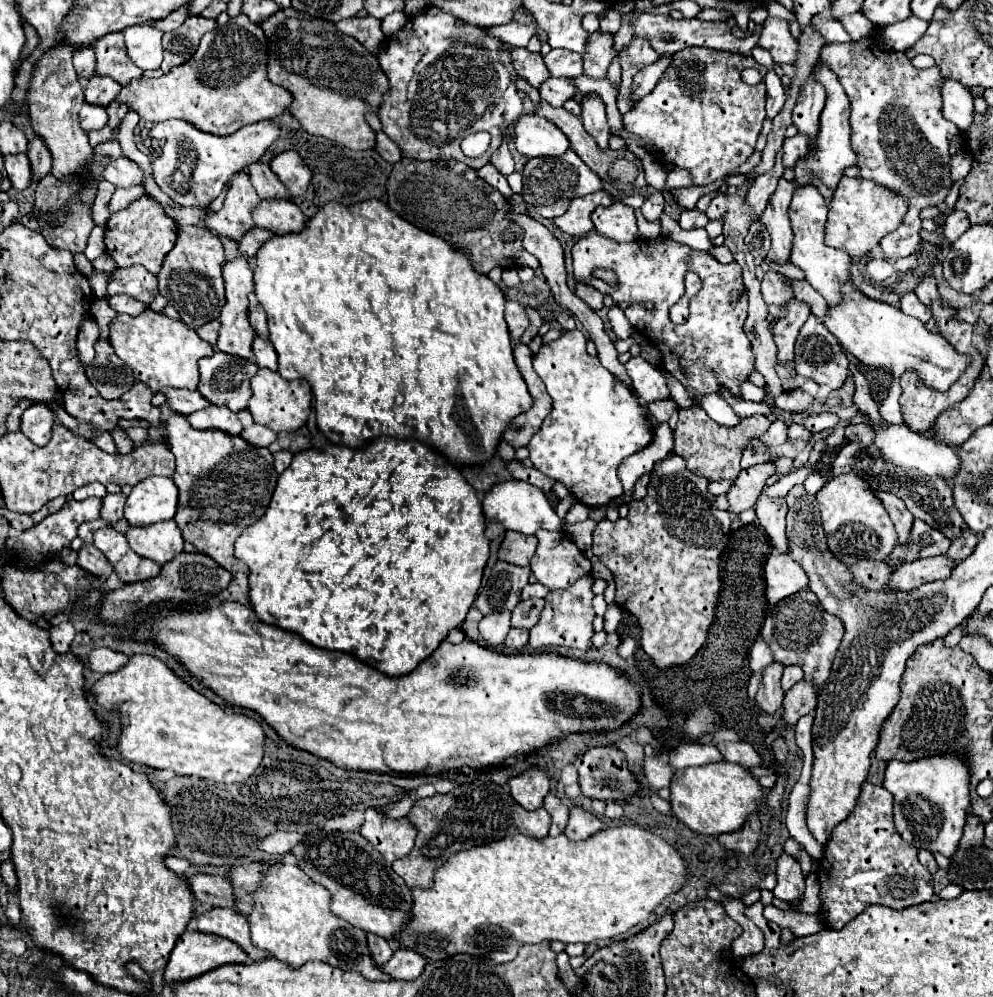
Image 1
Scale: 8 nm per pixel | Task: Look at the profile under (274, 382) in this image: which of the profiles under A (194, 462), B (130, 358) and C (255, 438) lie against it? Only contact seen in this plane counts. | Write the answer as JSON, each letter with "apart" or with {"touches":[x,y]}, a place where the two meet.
{"A":"apart","B":"apart","C":{"touches":[267,427]}}

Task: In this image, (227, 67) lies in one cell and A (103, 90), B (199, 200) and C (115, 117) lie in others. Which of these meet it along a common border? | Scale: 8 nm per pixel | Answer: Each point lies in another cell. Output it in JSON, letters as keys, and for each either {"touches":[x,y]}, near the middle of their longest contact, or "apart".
{"A":{"touches":[118,92]},"B":{"touches":[207,131]},"C":{"touches":[122,104]}}

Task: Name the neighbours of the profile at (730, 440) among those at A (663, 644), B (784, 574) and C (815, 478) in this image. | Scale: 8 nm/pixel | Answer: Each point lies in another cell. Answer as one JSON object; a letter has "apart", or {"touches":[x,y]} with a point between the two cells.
{"A":{"touches":[690,470]},"B":"apart","C":"apart"}

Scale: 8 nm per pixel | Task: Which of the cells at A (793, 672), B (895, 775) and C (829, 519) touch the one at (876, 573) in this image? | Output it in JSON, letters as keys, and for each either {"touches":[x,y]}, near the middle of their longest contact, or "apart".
{"A":"apart","B":"apart","C":{"touches":[867,559]}}

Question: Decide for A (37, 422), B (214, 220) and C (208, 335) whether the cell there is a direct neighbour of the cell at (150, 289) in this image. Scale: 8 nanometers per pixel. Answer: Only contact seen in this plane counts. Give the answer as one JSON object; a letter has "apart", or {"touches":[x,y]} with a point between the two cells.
{"A":"apart","B":"apart","C":"apart"}

